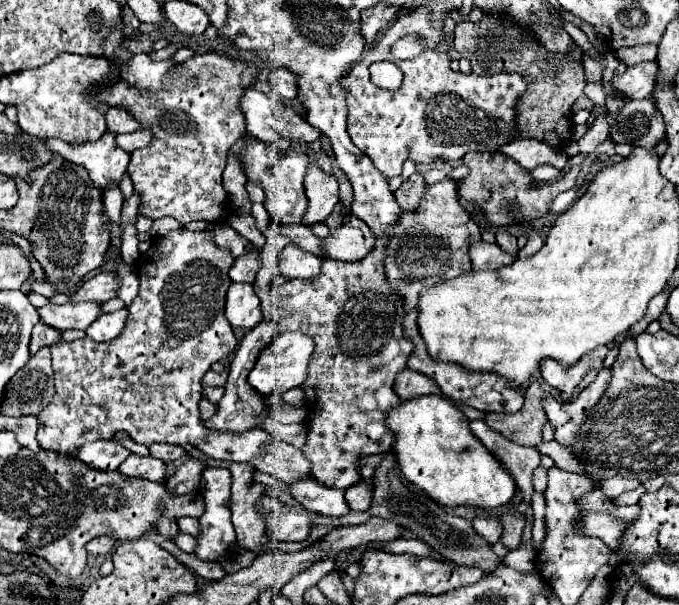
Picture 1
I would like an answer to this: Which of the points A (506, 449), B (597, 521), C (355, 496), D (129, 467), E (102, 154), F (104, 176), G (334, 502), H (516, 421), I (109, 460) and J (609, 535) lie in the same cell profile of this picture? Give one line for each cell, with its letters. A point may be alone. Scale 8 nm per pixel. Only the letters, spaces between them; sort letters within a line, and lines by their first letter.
A
B J
C
D
E F
G
H
I

